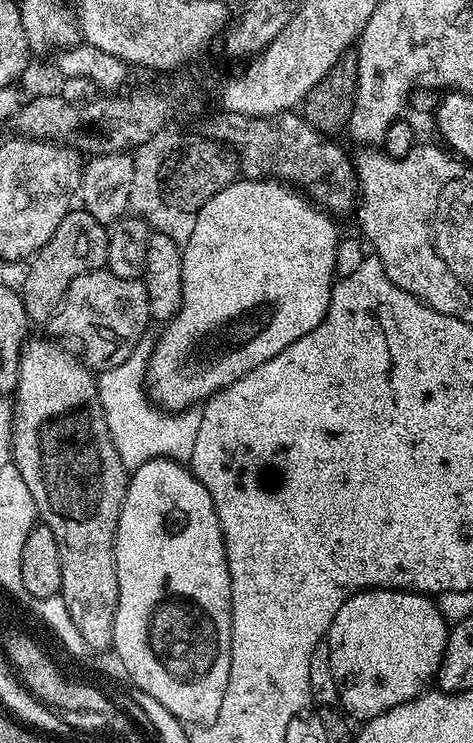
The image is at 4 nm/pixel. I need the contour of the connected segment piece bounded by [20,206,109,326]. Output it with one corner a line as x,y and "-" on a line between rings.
73,207
58,222
58,230
39,248
35,256
27,261
28,273
24,276
24,288
20,292
22,302
26,306
26,314
33,325
47,325
48,319
58,310
58,302
66,294
70,282
87,272
101,271
108,263
108,233
109,229
94,218
94,214
83,208

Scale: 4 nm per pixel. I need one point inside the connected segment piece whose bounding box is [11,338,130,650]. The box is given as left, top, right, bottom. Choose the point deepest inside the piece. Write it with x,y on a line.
60,442

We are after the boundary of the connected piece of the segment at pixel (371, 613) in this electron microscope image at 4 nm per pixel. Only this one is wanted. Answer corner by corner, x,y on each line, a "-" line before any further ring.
369,588
367,592
359,592
354,594
342,606
342,610
338,610
338,614
334,614
334,622
330,626
326,637
326,643
330,649
330,670
334,670
334,678
340,685
340,702
339,707
343,709
349,717
360,720
359,722
367,722
372,720
378,714
382,714
386,710
390,710
394,706
398,706
407,700
413,700
416,696
421,695
425,691
427,684
433,683
435,674
440,669
442,662
442,654
446,650
446,642
448,641
449,621
444,619
444,615
440,612
440,605
431,595
421,594
418,592
409,592
399,588

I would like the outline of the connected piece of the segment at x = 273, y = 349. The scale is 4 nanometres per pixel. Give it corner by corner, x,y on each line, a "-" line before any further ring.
237,178
230,186
226,186
226,190
214,194
214,198
210,198
210,202
206,202
206,206
202,206
196,213
196,218
194,234
191,235
188,242
182,245
184,254
182,306
175,318
163,325
164,333
160,337
158,335
155,337
152,357
148,359
148,379
146,381
148,395
154,404
174,413
199,405
216,392
221,392
226,386
238,382
238,378
250,374
250,370
262,366
262,362
274,358
279,352
286,350
286,346
298,342
298,338
310,334
310,330
314,330
322,323
330,306
334,277
337,275
337,249
342,241
341,234
336,233
337,221
329,213
325,212
323,208
317,208
295,187
278,180

